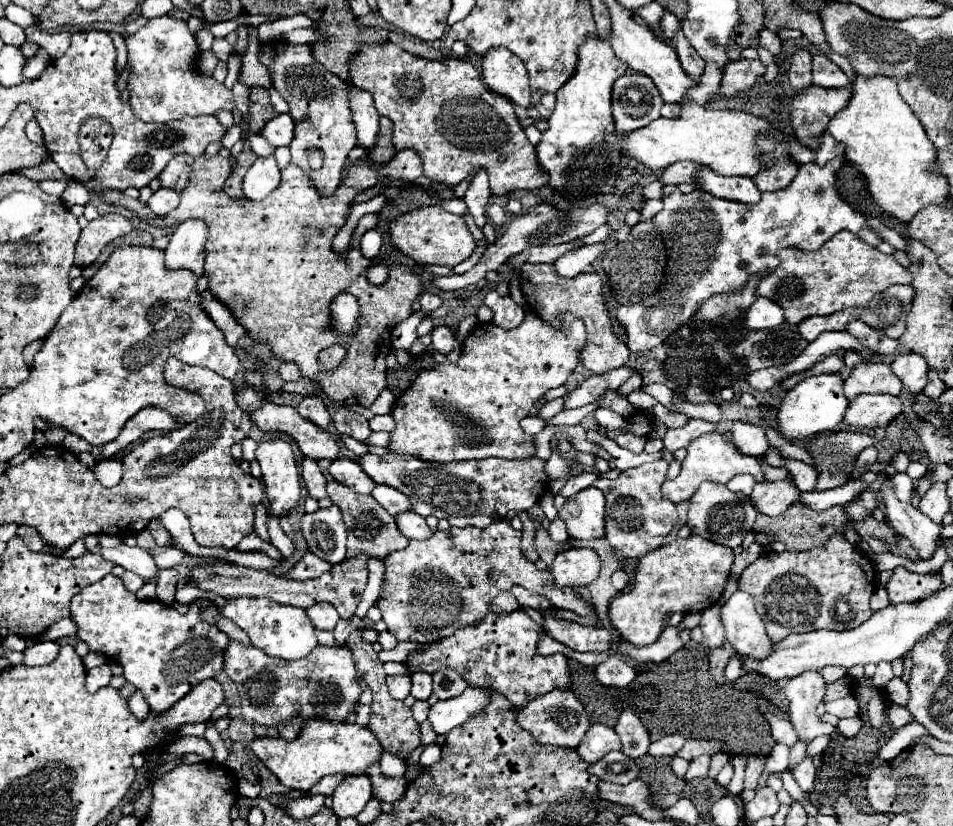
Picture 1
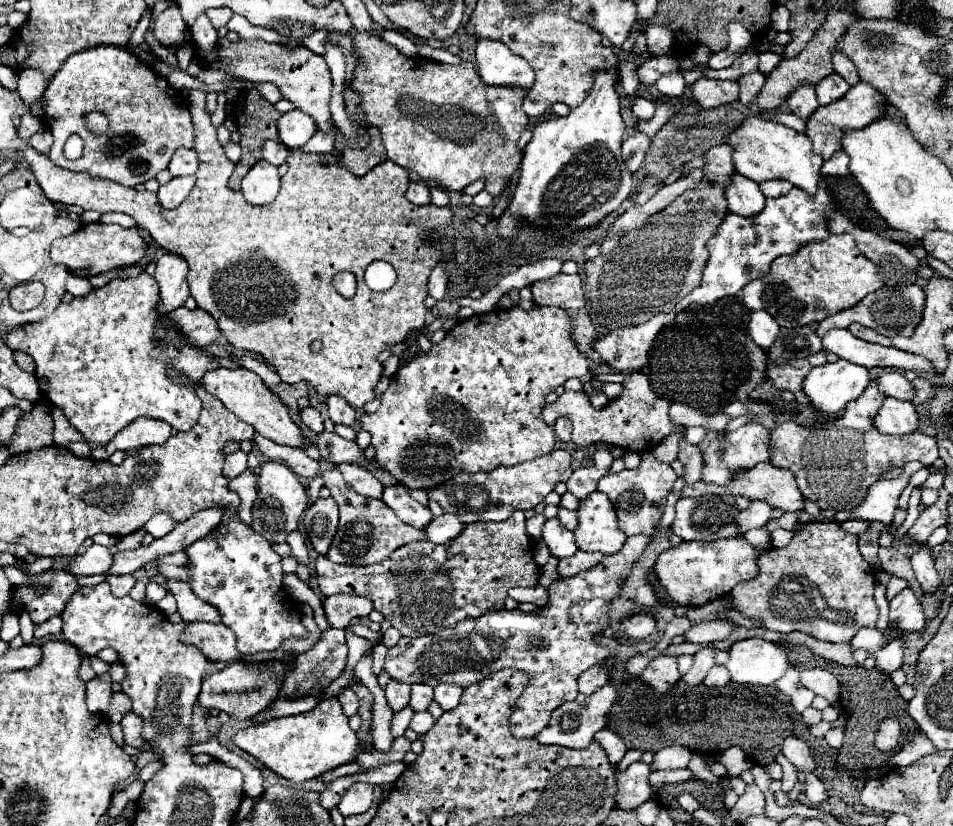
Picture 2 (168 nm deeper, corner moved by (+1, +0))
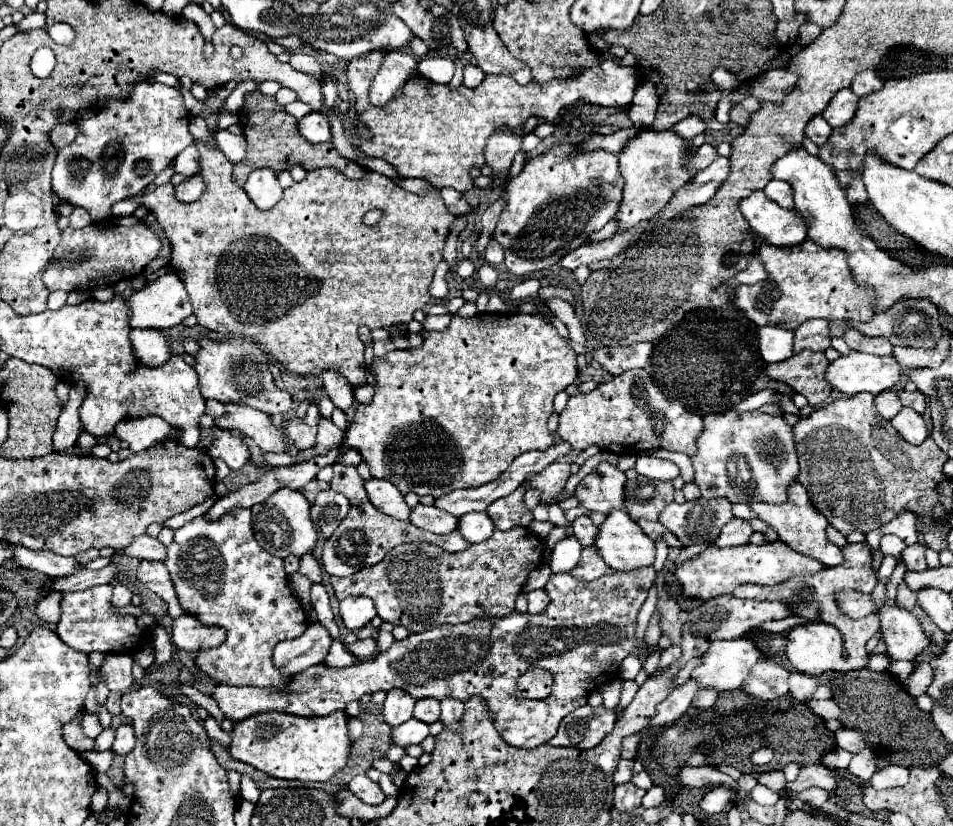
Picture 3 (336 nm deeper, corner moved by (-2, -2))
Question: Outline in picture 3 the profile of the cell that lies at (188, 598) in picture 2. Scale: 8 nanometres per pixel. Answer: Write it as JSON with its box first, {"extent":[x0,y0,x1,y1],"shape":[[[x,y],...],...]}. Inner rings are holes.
{"extent":[138,561,184,619],"shape":[[[142,561],[138,567],[138,581],[142,581],[152,593],[160,595],[168,603],[168,613],[172,619],[184,615],[180,609],[180,601],[176,601],[176,589],[172,587],[172,579],[168,577],[168,569],[160,561]]]}

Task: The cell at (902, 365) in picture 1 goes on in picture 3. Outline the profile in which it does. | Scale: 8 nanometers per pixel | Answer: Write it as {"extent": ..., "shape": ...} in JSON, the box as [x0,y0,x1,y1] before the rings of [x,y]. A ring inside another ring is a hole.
{"extent":[874,389,902,419],"shape":[[[888,389],[888,391],[884,391],[884,393],[878,393],[876,399],[874,399],[874,403],[876,403],[878,413],[880,413],[884,419],[892,419],[892,417],[902,409],[900,397],[898,397],[898,391],[896,391],[896,389]]]}

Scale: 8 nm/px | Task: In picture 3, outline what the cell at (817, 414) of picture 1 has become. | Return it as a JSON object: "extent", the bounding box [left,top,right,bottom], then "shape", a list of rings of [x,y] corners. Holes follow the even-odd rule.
{"extent":[824,353,902,395],"shape":[[[850,353],[832,361],[824,373],[824,379],[834,391],[844,395],[856,395],[868,391],[878,395],[898,385],[902,369],[896,357],[876,357],[868,353]]]}

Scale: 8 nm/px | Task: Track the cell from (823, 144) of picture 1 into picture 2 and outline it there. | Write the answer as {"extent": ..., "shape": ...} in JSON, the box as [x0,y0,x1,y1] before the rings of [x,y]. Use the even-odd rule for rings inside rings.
{"extent":[823,151,849,177],"shape":[[[837,151],[837,155],[833,155],[829,161],[823,163],[823,175],[831,175],[831,177],[847,177],[849,175],[849,157],[845,151]]]}

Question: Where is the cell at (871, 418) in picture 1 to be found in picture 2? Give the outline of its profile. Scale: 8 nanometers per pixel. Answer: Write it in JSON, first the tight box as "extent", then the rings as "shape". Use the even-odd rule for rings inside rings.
{"extent":[873,397,921,435],"shape":[[[887,397],[873,423],[885,435],[911,435],[917,431],[921,421],[913,403]]]}

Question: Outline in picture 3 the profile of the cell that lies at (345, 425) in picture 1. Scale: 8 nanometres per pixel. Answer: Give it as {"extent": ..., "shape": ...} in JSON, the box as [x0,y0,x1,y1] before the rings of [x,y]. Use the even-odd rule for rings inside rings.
{"extent":[322,371,354,411],"shape":[[[326,371],[326,373],[322,373],[322,385],[336,409],[348,411],[354,405],[354,393],[342,375],[338,375],[334,371]]]}

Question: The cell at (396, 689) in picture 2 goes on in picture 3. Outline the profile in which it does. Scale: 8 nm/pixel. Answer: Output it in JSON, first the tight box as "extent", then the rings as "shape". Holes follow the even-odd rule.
{"extent":[382,689,416,727],"shape":[[[392,689],[392,691],[388,691],[386,701],[384,701],[384,709],[382,709],[384,721],[386,721],[390,727],[402,725],[404,721],[412,719],[414,705],[416,705],[416,699],[414,699],[414,697],[408,697],[408,693],[404,693],[402,689]]]}

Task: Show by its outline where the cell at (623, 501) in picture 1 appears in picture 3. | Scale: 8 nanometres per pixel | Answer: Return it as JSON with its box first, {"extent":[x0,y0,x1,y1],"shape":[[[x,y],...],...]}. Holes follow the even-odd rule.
{"extent":[624,475,674,521],"shape":[[[638,475],[624,485],[624,507],[628,509],[632,521],[658,521],[662,509],[674,501],[672,495],[672,481],[658,481]]]}

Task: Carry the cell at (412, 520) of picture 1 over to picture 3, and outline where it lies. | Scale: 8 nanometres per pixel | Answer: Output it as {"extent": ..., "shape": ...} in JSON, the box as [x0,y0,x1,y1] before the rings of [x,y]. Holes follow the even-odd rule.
{"extent":[456,511,494,543],"shape":[[[480,511],[480,513],[466,513],[460,517],[460,529],[456,529],[468,543],[480,543],[480,541],[486,541],[492,531],[494,531],[494,525],[492,525],[492,519],[488,517],[486,511]]]}

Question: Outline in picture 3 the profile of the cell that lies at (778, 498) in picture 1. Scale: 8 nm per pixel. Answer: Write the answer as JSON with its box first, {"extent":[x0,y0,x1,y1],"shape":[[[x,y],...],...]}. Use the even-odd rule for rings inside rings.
{"extent":[716,517,754,547],"shape":[[[734,517],[730,523],[724,525],[724,529],[720,531],[720,537],[716,539],[718,547],[736,547],[736,545],[746,545],[752,537],[754,529],[746,519]]]}

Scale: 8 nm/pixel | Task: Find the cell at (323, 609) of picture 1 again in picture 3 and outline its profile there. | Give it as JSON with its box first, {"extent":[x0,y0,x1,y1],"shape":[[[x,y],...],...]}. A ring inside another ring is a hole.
{"extent":[340,597,376,631],"shape":[[[346,597],[340,601],[340,617],[350,631],[358,631],[376,617],[376,607],[370,597]]]}

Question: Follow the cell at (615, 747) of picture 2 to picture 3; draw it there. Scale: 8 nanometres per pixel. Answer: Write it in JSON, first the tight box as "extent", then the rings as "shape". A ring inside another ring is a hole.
{"extent":[622,735,640,759],"shape":[[[628,735],[622,741],[622,759],[634,759],[636,757],[636,747],[638,747],[640,735]]]}

